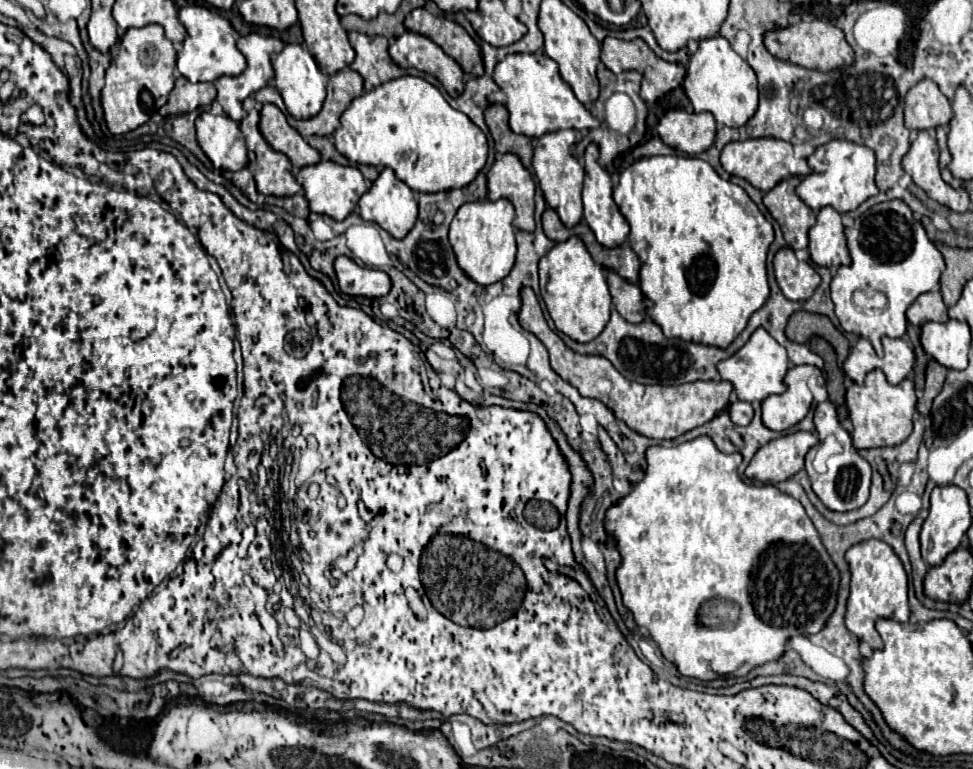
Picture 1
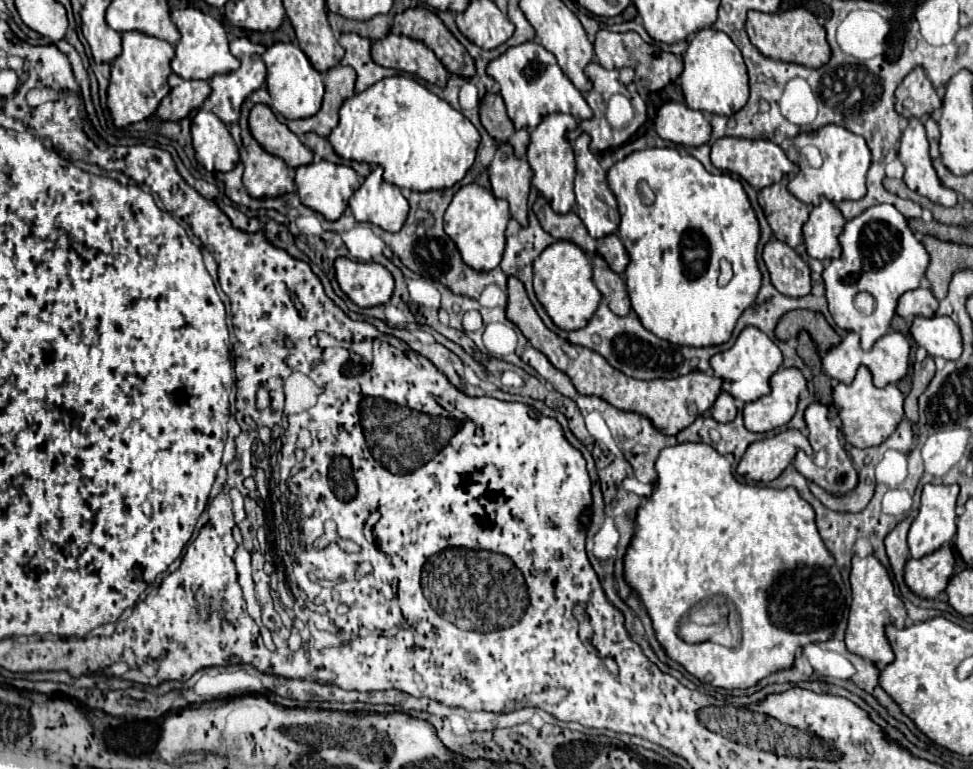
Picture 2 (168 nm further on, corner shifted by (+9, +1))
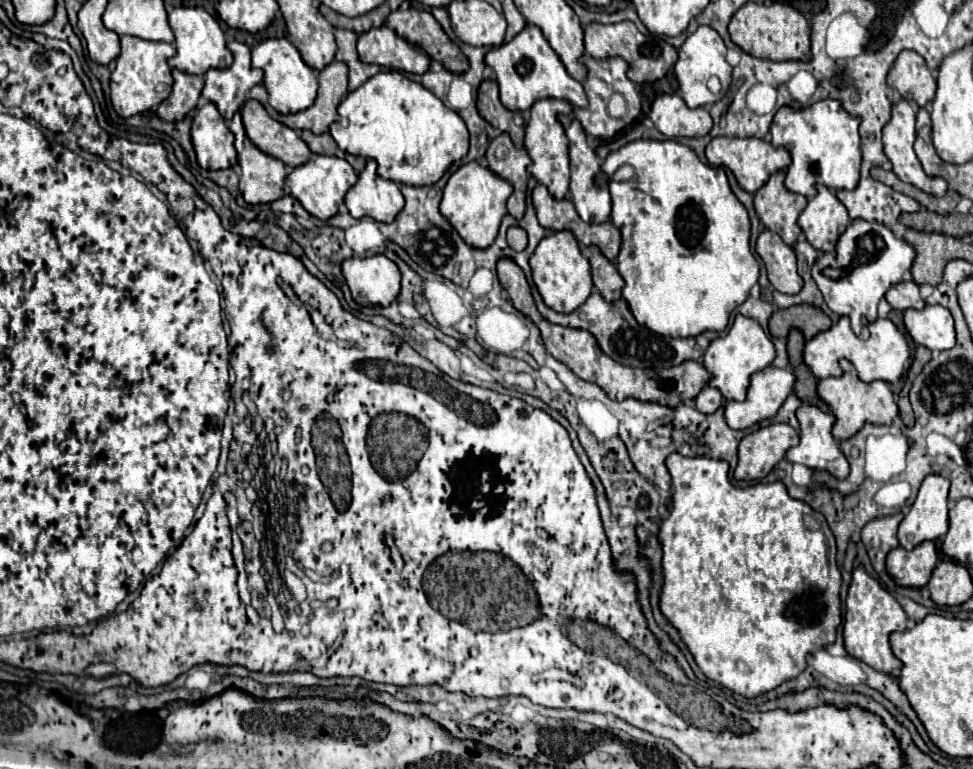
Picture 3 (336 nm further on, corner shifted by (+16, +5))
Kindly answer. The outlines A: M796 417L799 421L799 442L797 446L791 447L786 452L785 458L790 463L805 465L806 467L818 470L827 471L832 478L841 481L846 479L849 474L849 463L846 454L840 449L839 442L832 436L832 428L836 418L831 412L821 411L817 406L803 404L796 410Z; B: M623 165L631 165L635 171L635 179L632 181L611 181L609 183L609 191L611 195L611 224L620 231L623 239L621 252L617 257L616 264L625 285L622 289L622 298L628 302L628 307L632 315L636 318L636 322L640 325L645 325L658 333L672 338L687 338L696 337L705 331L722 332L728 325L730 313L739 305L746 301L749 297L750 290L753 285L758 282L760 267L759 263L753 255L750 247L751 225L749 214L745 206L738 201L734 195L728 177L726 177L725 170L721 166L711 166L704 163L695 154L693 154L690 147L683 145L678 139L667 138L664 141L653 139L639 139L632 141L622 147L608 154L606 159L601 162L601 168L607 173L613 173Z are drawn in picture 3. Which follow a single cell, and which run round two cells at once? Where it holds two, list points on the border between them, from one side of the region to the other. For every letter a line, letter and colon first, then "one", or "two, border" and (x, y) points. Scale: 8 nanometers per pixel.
A: one
B: one

